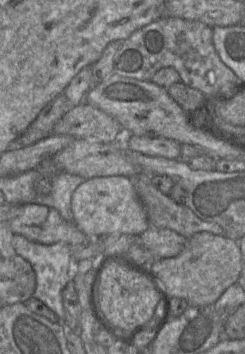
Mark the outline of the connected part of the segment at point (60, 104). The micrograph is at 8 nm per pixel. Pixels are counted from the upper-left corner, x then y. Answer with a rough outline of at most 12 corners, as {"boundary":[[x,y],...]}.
{"boundary":[[64,93],[41,110],[16,146],[50,135],[70,107]]}

